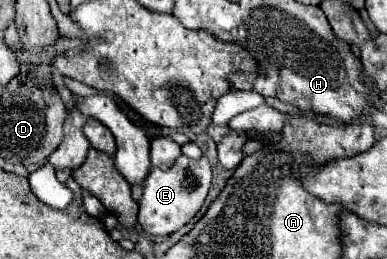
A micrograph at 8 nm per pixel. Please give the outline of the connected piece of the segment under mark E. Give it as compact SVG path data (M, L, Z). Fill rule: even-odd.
M180 156L170 170L152 168L144 182L144 196L140 200L138 222L152 236L168 236L180 230L186 222L190 222L200 206L204 204L212 180L212 166L206 156L192 160L188 156Z

